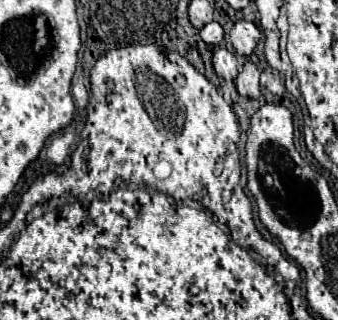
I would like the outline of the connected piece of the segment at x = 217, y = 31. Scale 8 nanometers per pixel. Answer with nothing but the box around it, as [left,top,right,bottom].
[201,21,223,45]

